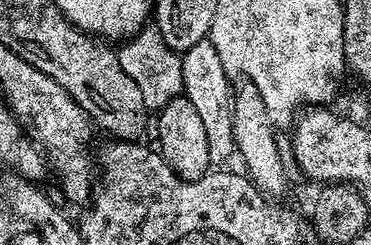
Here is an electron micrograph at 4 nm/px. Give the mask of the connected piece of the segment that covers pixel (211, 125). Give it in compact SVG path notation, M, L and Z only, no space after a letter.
M210 40L198 41L198 45L190 45L179 56L180 85L183 98L194 105L198 118L206 128L206 146L210 153L210 164L224 165L228 158L237 154L236 138L234 137L234 117L232 116L232 100L234 83L228 78L226 69L222 69L222 60Z

